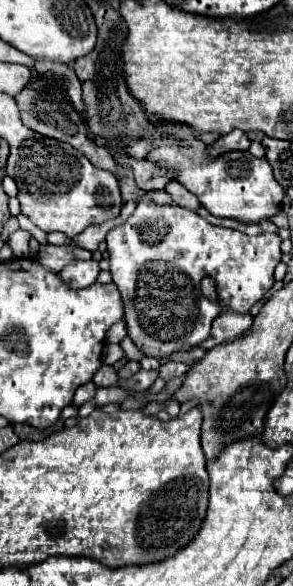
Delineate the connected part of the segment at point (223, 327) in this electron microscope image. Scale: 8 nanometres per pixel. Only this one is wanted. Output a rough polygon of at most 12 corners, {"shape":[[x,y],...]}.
{"shape":[[222,308],[202,344],[214,348],[240,338],[252,326],[250,314]]}

